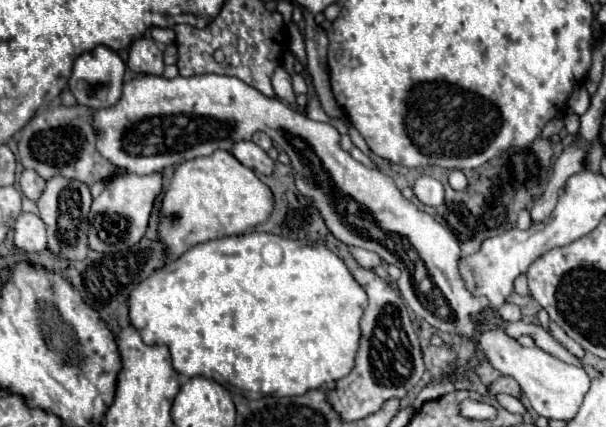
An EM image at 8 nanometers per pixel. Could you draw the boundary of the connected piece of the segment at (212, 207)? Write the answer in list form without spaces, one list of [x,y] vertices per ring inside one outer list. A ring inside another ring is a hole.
[[[218,150],[210,156],[186,160],[178,164],[162,196],[158,240],[166,244],[164,262],[172,262],[200,242],[244,234],[246,230],[266,222],[270,212],[274,212],[274,196],[270,188],[252,168],[240,164],[230,152]]]

